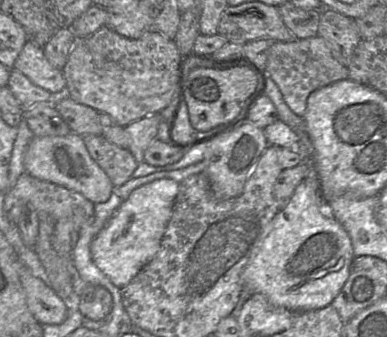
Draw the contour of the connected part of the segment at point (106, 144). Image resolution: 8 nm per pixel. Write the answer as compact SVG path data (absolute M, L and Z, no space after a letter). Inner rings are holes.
M85 135L83 141L92 159L105 171L114 187L128 182L142 160L128 149L109 142L103 135Z

